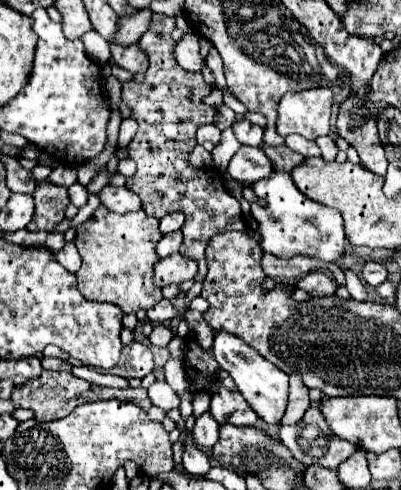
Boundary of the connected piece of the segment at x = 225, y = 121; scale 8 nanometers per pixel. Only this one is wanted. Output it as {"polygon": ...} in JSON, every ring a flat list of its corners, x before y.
{"polygon":[[226,105,224,107,220,107,218,109,218,113,216,113,216,117,214,117,214,125,216,127,222,127,222,129,226,129,226,127,230,127,232,123,234,123,234,111,232,109,228,109]]}

